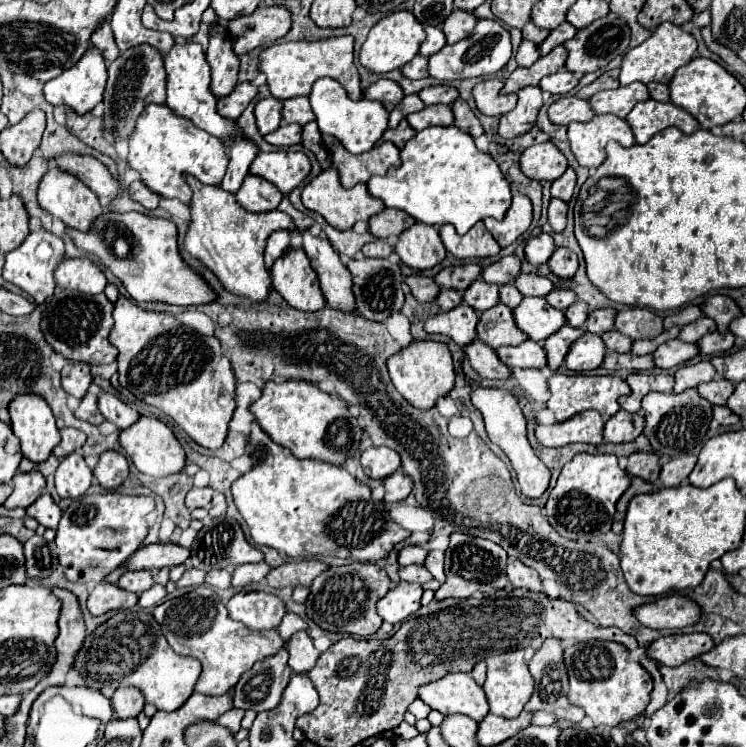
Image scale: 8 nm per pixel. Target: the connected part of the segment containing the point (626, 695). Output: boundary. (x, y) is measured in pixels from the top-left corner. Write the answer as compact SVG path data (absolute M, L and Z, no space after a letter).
M591 640L565 648L565 666L569 674L569 702L581 706L595 726L617 726L643 714L651 702L653 680L645 668L631 662L629 650L617 642Z

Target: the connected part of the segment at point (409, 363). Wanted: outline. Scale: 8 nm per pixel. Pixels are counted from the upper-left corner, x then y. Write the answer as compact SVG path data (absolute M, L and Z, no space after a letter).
M411 342L409 348L403 348L399 354L387 360L387 368L397 392L417 410L431 410L437 400L447 396L455 386L451 352L441 342Z

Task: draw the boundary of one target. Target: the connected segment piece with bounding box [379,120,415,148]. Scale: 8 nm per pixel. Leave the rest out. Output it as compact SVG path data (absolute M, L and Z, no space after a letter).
M403 120L403 122L399 122L399 126L395 128L395 130L385 130L385 134L381 136L381 140L379 140L379 144L381 142L393 142L397 148L403 148L405 146L405 142L407 140L411 140L415 136L415 130Z

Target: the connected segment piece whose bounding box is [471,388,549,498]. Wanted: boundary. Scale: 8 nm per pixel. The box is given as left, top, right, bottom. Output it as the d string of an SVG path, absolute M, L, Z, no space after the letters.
M477 388L471 394L471 402L473 406L481 412L483 422L485 422L485 430L487 436L493 444L497 444L505 456L509 458L513 470L517 472L517 480L521 486L521 492L527 498L539 498L543 496L543 492L549 486L549 470L547 466L535 456L529 440L527 440L527 420L519 408L517 396L513 396L509 390L501 390L501 388Z

